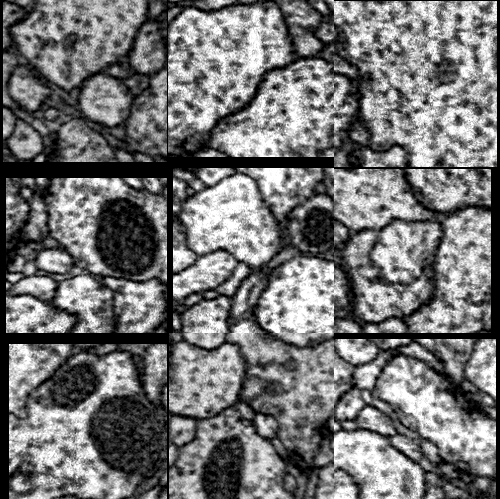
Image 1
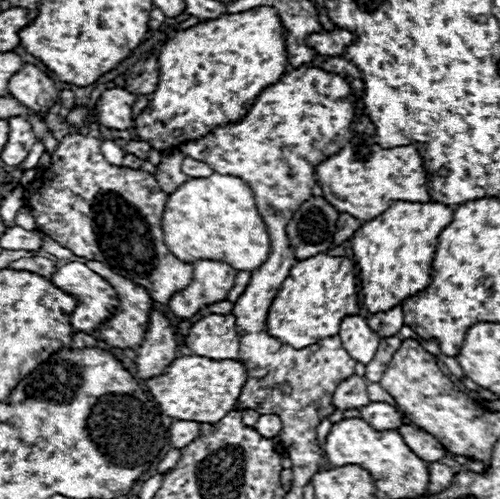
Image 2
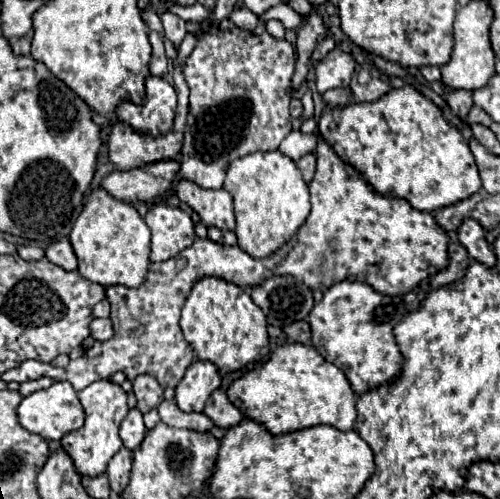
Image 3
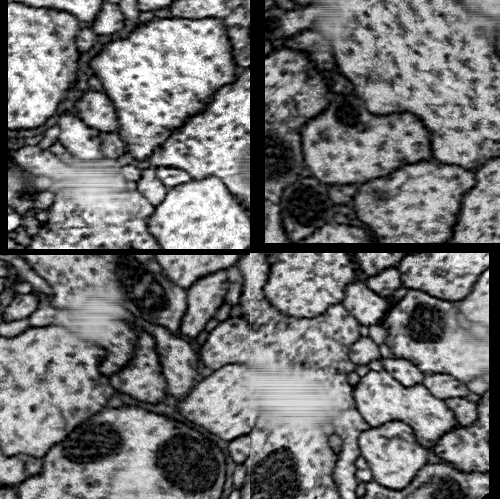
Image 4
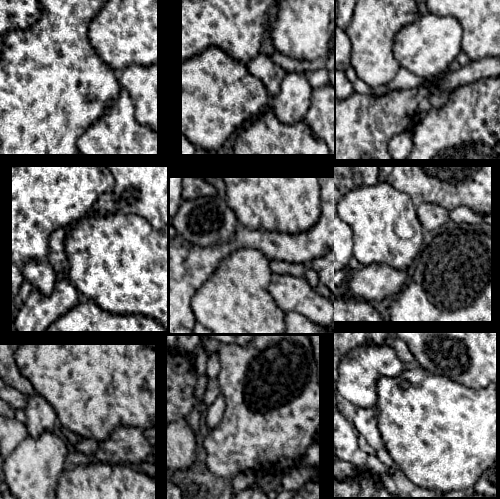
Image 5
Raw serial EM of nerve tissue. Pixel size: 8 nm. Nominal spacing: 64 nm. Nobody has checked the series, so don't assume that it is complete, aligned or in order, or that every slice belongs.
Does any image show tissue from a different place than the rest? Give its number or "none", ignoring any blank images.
none

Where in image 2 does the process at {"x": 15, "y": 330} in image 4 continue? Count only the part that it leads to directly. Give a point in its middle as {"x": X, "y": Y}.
{"x": 4, "y": 259}

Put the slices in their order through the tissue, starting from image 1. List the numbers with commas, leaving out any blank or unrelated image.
1, 5, 2, 3, 4

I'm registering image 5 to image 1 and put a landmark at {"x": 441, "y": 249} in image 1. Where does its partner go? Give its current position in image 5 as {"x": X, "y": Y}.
{"x": 144, "y": 61}

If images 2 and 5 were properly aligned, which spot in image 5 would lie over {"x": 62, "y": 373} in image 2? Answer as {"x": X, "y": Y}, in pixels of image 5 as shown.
{"x": 444, "y": 357}

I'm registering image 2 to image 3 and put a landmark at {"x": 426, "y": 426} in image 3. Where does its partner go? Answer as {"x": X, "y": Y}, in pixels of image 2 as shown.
{"x": 474, "y": 144}

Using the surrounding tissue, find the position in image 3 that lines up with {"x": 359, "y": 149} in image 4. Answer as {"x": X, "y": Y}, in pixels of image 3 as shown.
{"x": 352, "y": 333}

